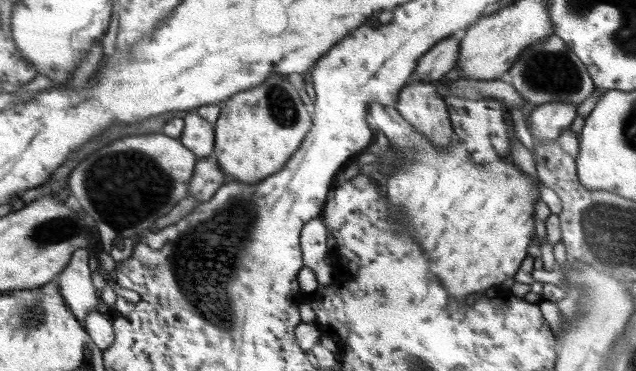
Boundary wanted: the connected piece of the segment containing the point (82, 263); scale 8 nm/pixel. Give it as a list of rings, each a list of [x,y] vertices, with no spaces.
[[[77,249],[56,277],[60,281],[61,293],[66,293],[65,301],[70,301],[70,309],[74,309],[74,314],[78,316],[78,321],[82,321],[82,325],[90,310],[102,308],[100,290],[96,289],[91,280],[92,272],[88,266],[90,256],[87,250]]]

